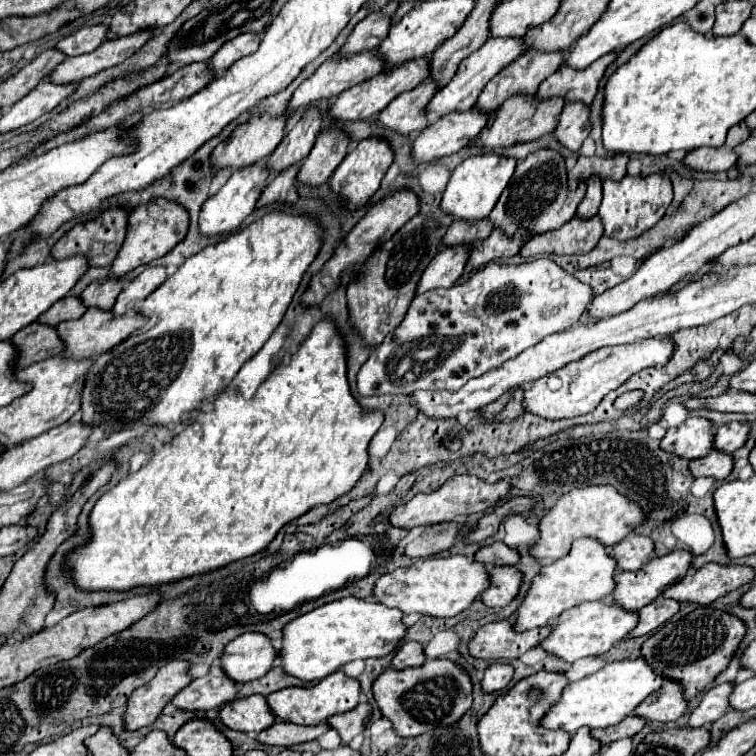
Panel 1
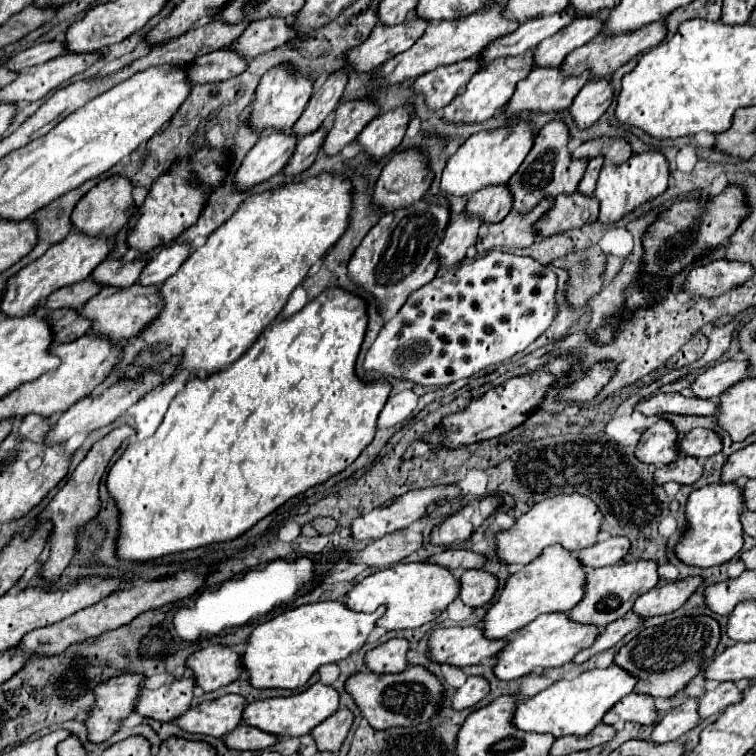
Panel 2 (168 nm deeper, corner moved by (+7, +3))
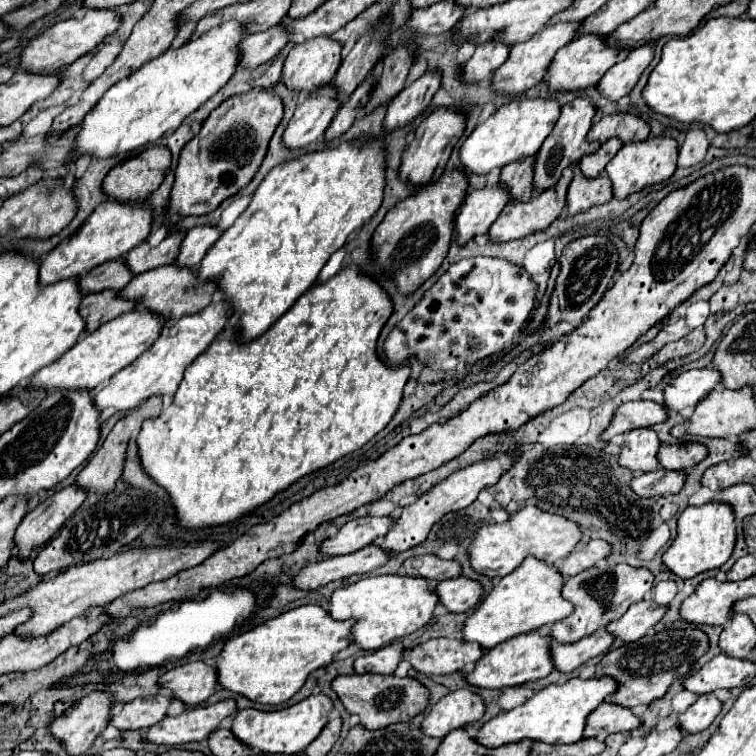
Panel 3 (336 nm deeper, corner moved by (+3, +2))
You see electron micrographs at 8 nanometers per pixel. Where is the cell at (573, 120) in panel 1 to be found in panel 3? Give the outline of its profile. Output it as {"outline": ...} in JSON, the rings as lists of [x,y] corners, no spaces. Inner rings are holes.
{"outline":[[[644,45],[644,47],[632,49],[624,61],[616,63],[614,67],[610,67],[604,73],[604,77],[596,85],[598,93],[602,97],[606,97],[608,101],[618,101],[624,95],[628,95],[630,89],[640,79],[642,71],[652,61],[652,55],[654,55],[652,53],[652,45]]]}

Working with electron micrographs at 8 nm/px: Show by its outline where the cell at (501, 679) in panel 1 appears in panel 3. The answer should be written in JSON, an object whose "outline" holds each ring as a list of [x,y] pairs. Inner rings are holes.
{"outline":[[[456,689],[442,697],[426,715],[422,731],[430,737],[446,737],[452,729],[466,727],[482,719],[486,711],[484,699],[470,689]]]}

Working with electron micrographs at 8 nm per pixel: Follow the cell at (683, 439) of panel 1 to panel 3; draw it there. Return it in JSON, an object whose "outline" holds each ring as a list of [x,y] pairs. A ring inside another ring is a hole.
{"outline":[[[652,427],[632,429],[622,443],[620,465],[632,471],[656,471],[660,461],[656,461],[656,453],[660,449],[660,439]]]}

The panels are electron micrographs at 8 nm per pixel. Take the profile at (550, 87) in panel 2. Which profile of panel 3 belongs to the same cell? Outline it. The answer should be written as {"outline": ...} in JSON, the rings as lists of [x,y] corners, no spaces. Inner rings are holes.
{"outline":[[[582,35],[574,39],[572,43],[564,45],[556,57],[552,59],[548,71],[546,71],[546,85],[550,93],[560,91],[584,91],[586,87],[594,87],[602,75],[616,63],[620,63],[628,55],[626,49],[608,49],[604,43],[604,37],[600,35]]]}

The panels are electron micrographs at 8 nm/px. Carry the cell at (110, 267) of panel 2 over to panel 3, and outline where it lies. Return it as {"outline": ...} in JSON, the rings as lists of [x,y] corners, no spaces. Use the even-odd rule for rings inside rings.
{"outline":[[[170,233],[158,247],[150,247],[148,243],[142,243],[124,257],[124,263],[134,275],[170,265],[178,253],[182,239],[184,239],[184,233]]]}

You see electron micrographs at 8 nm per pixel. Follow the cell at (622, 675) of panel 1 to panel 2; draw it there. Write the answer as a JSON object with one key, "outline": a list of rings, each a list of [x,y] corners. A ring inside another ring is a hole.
{"outline":[[[608,666],[604,670],[592,668],[588,672],[582,672],[574,680],[554,682],[550,688],[542,690],[540,694],[516,704],[512,714],[512,724],[522,732],[552,734],[554,738],[570,736],[570,734],[586,736],[588,732],[592,732],[592,728],[600,724],[604,712],[608,712],[608,708],[612,708],[616,700],[628,696],[634,690],[634,686],[636,686],[636,678],[628,676],[628,672],[624,672],[622,668],[616,666]]]}

